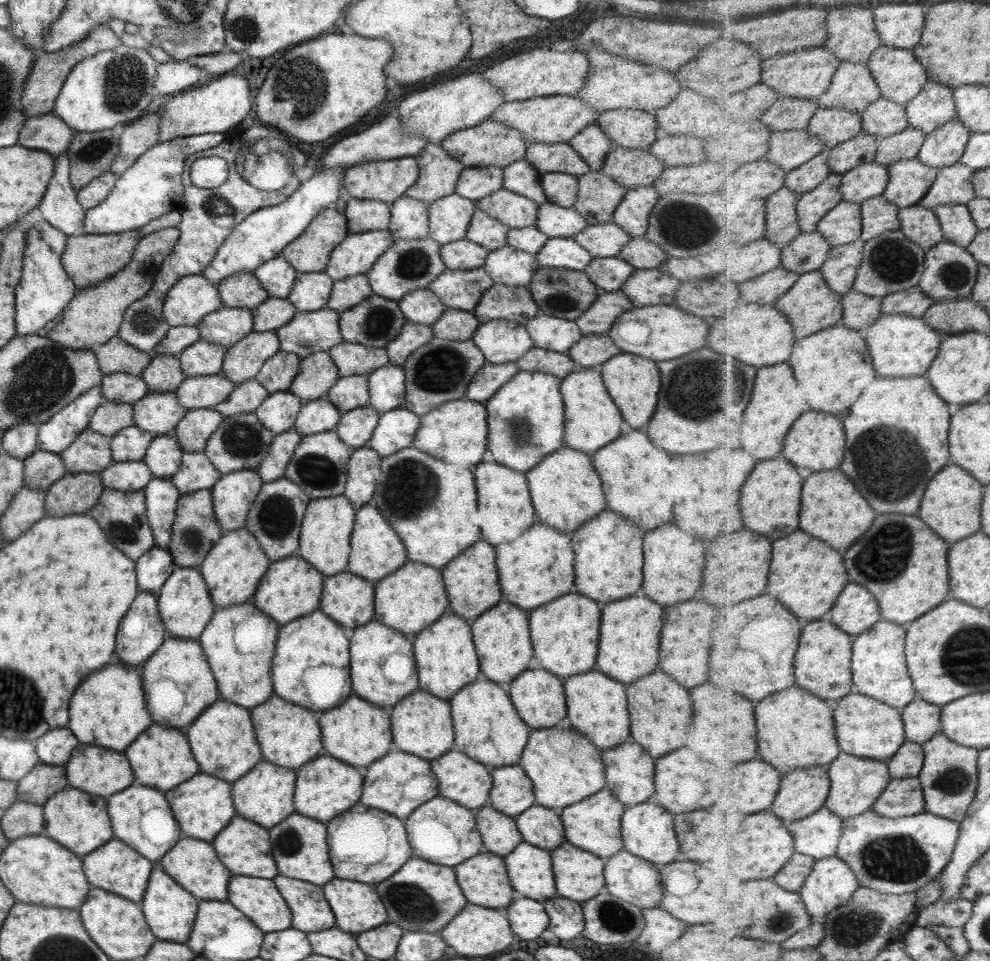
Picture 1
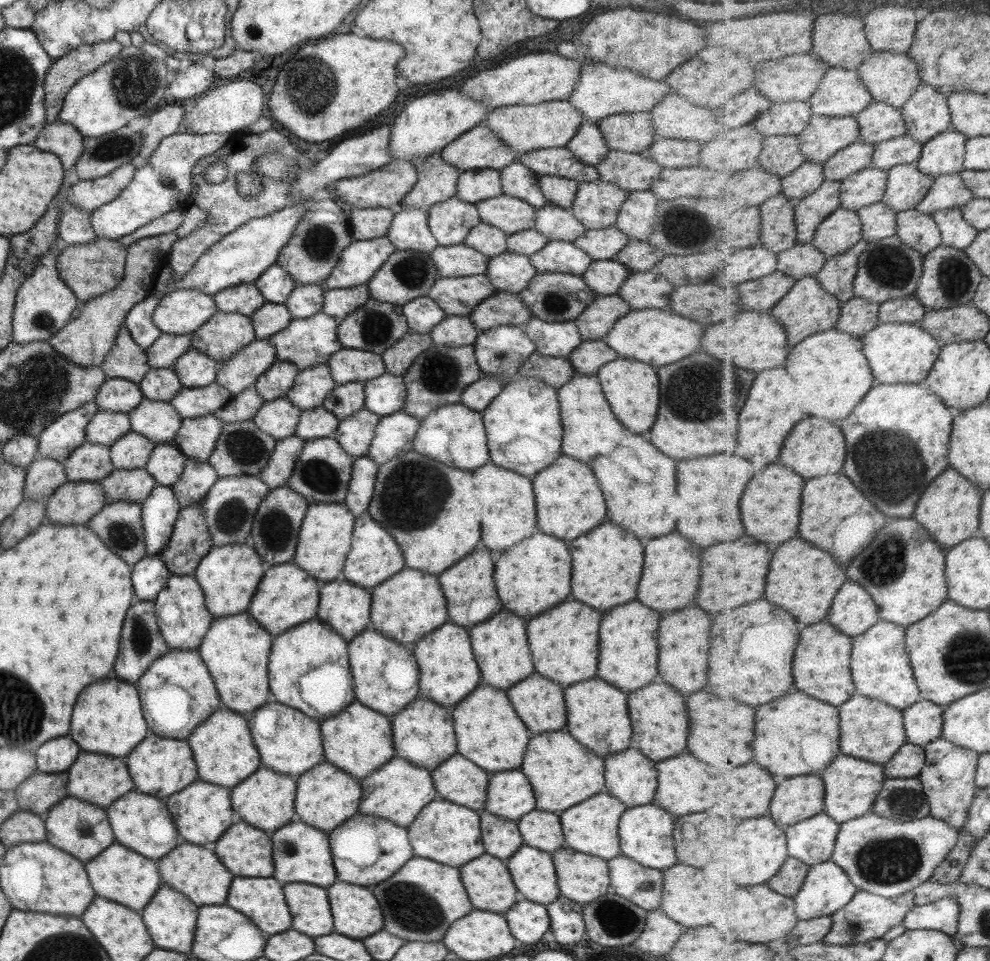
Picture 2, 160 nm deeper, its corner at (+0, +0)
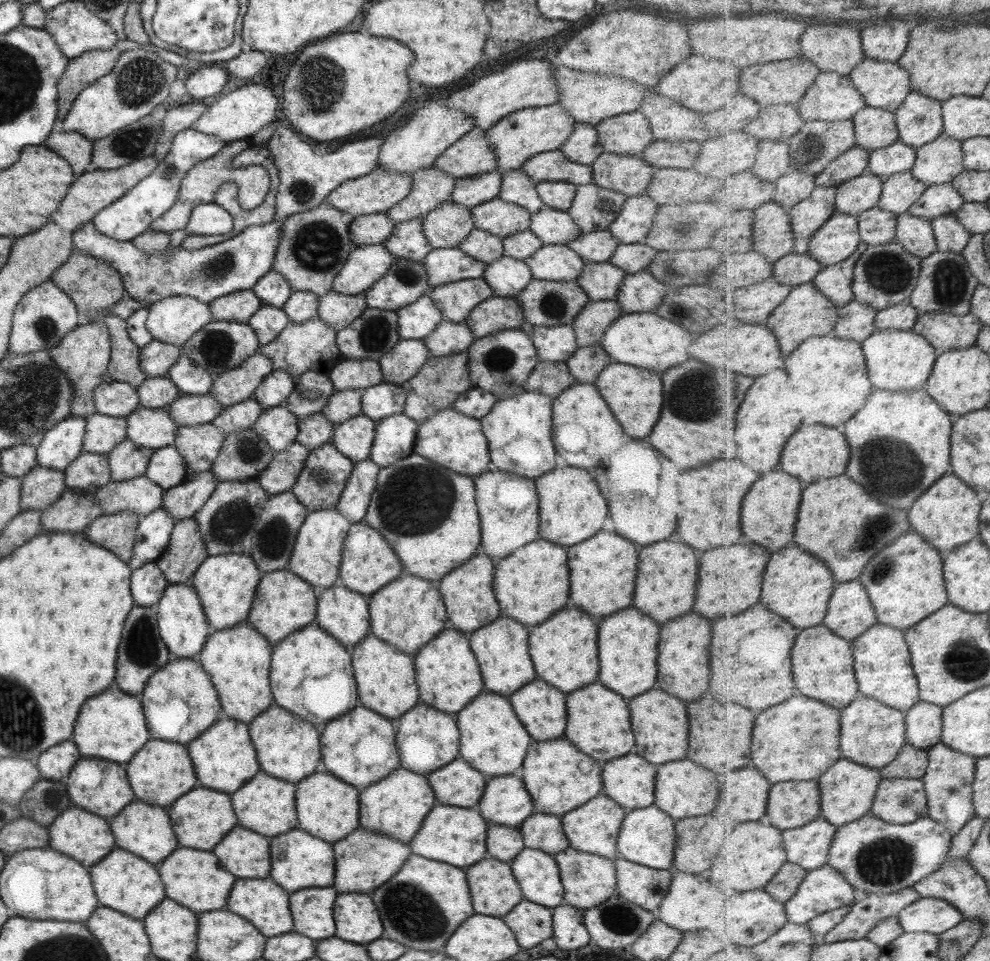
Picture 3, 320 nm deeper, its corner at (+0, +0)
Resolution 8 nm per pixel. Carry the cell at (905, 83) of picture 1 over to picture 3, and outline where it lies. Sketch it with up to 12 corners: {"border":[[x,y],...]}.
{"border":[[866,58],[849,75],[868,106],[895,112],[912,90],[899,62]]}

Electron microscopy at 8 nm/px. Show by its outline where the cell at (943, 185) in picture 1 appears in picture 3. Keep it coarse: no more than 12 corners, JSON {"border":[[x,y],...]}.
{"border":[[952,182],[933,184],[908,212],[955,215],[965,199]]}

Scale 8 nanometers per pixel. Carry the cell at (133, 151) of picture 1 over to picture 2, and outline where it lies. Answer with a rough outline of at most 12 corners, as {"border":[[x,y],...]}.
{"border":[[159,105],[141,129],[142,143],[129,163],[145,166],[162,138],[177,133],[179,105]]}

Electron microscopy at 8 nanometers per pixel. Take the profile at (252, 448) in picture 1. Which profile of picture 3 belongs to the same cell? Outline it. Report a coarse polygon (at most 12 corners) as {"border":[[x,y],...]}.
{"border":[[250,429],[224,436],[210,472],[255,480],[274,452]]}

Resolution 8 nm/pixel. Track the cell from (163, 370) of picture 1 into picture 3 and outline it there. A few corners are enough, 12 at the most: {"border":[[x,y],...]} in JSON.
{"border":[[167,375],[145,377],[139,407],[163,409],[178,398]]}

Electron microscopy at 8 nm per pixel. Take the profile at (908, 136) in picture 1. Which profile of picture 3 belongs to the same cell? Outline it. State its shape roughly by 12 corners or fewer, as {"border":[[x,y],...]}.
{"border":[[899,140],[871,151],[867,173],[885,179],[916,165],[916,147]]}

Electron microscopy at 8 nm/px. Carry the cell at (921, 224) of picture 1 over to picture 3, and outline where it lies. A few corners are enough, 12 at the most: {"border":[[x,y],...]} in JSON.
{"border":[[898,217],[895,241],[922,259],[938,251],[931,219]]}

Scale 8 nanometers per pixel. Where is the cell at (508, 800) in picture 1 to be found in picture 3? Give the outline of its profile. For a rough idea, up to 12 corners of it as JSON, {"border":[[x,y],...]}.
{"border":[[491,778],[475,808],[518,828],[535,812],[521,780]]}

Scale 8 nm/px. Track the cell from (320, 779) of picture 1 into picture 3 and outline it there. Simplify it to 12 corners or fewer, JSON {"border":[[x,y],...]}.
{"border":[[296,782],[297,828],[328,843],[359,826],[359,788]]}

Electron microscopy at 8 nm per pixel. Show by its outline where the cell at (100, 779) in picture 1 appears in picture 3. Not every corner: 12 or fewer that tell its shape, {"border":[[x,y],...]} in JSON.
{"border":[[81,756],[71,804],[106,820],[135,799],[125,764]]}

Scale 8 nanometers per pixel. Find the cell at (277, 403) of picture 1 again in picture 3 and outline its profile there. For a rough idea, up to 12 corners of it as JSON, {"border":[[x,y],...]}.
{"border":[[284,406],[262,411],[250,430],[277,453],[296,442]]}

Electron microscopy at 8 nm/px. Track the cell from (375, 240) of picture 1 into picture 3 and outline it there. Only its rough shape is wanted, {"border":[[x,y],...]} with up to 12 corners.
{"border":[[383,244],[355,246],[331,291],[363,295],[394,261]]}

